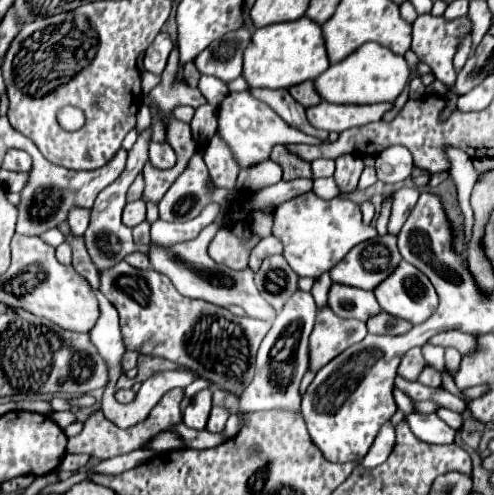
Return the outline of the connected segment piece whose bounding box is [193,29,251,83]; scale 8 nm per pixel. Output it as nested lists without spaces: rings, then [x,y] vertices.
[[[239,29],[231,31],[229,35],[213,41],[205,51],[201,51],[195,57],[195,67],[201,75],[211,75],[217,77],[225,83],[233,81],[235,77],[241,75],[243,67],[243,51],[249,45],[251,31],[249,29]]]

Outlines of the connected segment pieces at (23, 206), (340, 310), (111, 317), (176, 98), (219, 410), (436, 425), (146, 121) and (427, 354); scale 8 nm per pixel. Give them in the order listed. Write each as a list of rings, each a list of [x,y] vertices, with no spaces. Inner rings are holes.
[[[125,149],[119,151],[105,167],[97,171],[69,171],[49,163],[43,155],[31,155],[31,159],[33,159],[33,167],[27,177],[25,189],[21,191],[21,201],[17,205],[19,235],[41,235],[53,227],[59,227],[63,221],[67,221],[67,215],[73,207],[85,207],[85,209],[93,207],[97,193],[103,191],[107,185],[111,185],[125,169],[127,153]]]
[[[333,283],[329,289],[329,309],[341,319],[369,319],[381,311],[373,291]]]
[[[95,291],[97,299],[99,299],[99,307],[101,307],[101,317],[97,321],[97,325],[93,327],[93,333],[89,333],[89,337],[93,339],[93,345],[101,351],[103,359],[109,363],[111,367],[111,383],[117,383],[119,379],[119,359],[123,355],[123,337],[119,331],[119,315],[115,311],[115,307],[99,293]]]
[[[173,49],[169,55],[169,63],[161,75],[161,83],[149,93],[153,103],[159,105],[159,109],[163,109],[165,113],[179,105],[191,105],[197,109],[203,103],[207,103],[197,89],[189,89],[189,85],[177,81],[177,71],[179,71],[179,51]]]
[[[213,407],[211,419],[209,419],[209,431],[211,433],[221,433],[227,417],[229,417],[229,411],[225,411],[225,407]]]
[[[411,413],[407,415],[413,435],[429,445],[449,445],[455,443],[457,431],[451,429],[439,415],[423,415],[423,413]]]
[[[142,105],[136,115],[136,129],[138,134],[151,125],[151,120],[150,109]]]
[[[423,345],[423,357],[427,361],[427,365],[431,365],[437,371],[445,371],[445,357],[443,357],[445,349],[443,347],[433,347],[433,345]]]

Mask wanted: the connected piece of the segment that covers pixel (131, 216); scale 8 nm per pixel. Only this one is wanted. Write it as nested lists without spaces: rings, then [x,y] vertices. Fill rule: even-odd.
[[[137,199],[137,201],[129,201],[123,209],[123,223],[127,227],[135,227],[141,221],[145,221],[145,201]]]

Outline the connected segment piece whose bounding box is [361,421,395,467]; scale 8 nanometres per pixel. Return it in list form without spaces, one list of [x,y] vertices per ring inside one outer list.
[[[387,421],[387,423],[379,429],[377,439],[373,441],[369,453],[363,457],[361,465],[363,465],[363,467],[377,467],[377,465],[381,465],[381,463],[387,461],[387,457],[391,455],[393,445],[395,445],[395,429],[393,429],[393,423]]]

